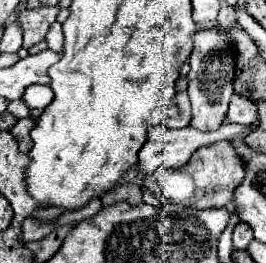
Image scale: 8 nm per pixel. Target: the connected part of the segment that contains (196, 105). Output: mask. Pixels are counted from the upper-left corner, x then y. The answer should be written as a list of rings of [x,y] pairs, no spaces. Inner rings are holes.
[[[222,27],[198,29],[192,41],[194,41],[194,51],[188,59],[190,63],[188,97],[192,103],[190,127],[198,131],[216,131],[226,121],[228,103],[230,103],[230,97],[234,95],[234,79],[236,79],[234,57],[238,57],[238,51],[230,43],[230,33]]]

